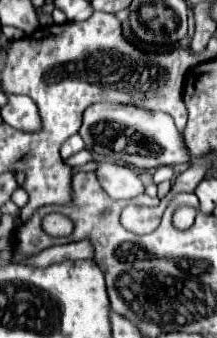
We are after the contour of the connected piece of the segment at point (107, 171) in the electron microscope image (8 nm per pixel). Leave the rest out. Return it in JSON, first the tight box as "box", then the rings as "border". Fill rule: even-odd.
{"box":[95,161,143,201],"border":[[[97,161],[95,175],[105,193],[109,193],[109,197],[115,201],[131,199],[143,193],[143,183],[131,167],[117,165],[111,161]]]}

